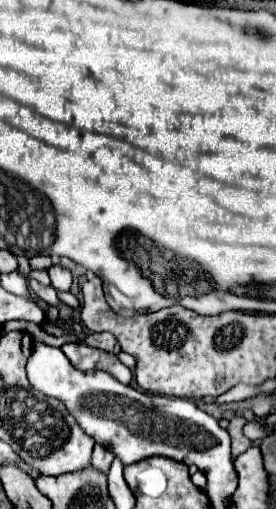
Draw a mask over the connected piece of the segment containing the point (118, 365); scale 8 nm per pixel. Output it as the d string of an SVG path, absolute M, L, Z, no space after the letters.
M70 342L62 346L62 352L68 356L68 360L80 368L80 370L104 370L108 374L112 374L116 380L120 380L122 384L130 384L132 380L132 372L118 360L116 354L92 348L84 342Z

